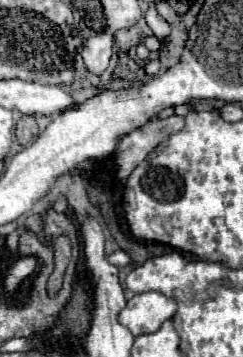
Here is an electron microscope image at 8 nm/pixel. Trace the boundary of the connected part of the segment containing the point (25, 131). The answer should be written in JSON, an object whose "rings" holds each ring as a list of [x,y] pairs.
{"rings":[[[22,116],[22,120],[18,122],[18,142],[28,144],[28,142],[34,140],[34,134],[38,134],[38,126],[36,126],[34,118]]]}

